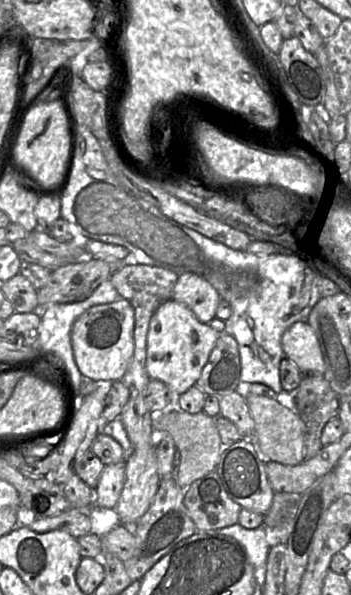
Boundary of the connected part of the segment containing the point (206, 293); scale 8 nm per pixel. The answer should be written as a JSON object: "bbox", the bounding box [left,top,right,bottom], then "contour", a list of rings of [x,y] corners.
{"bbox":[172,272,220,324],"contour":[[[186,272],[178,277],[172,299],[187,306],[200,322],[209,324],[216,317],[220,295],[204,278]]]}

